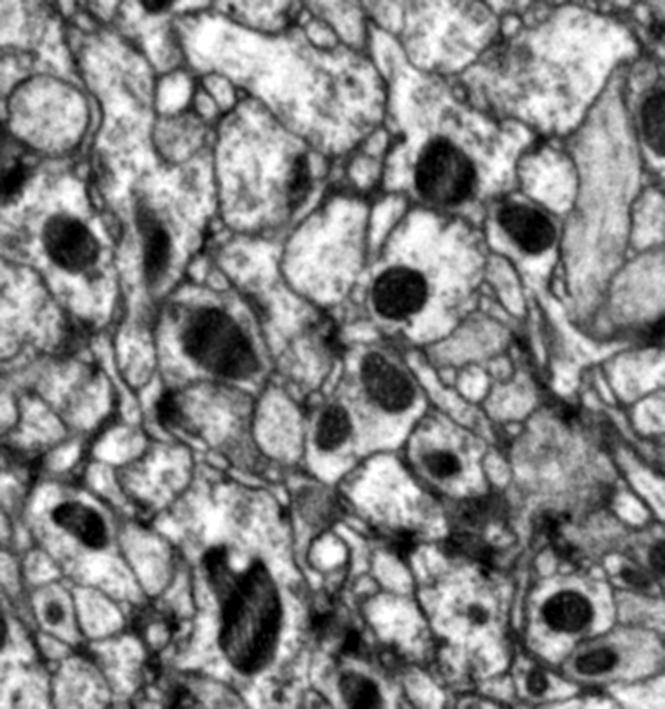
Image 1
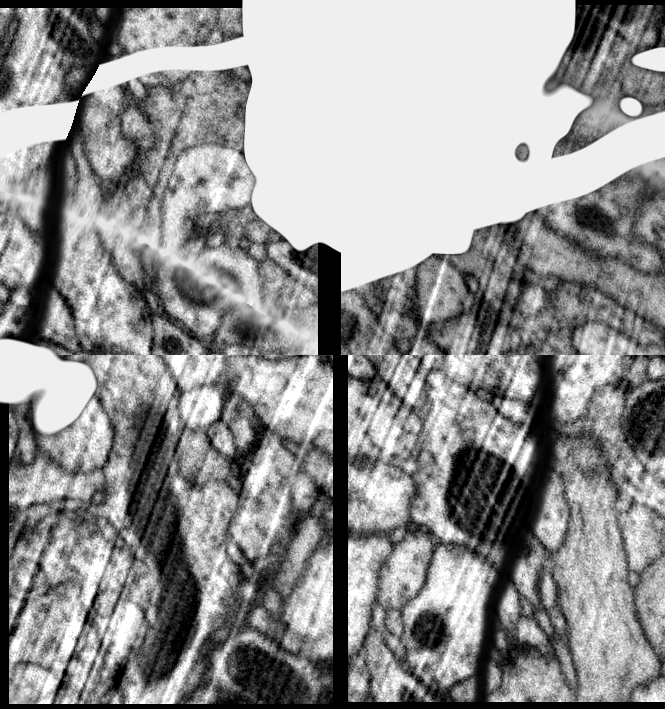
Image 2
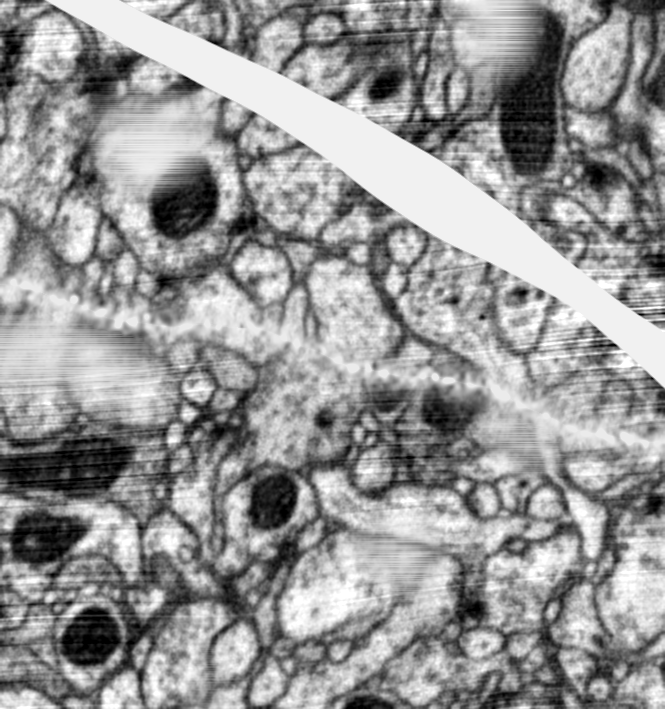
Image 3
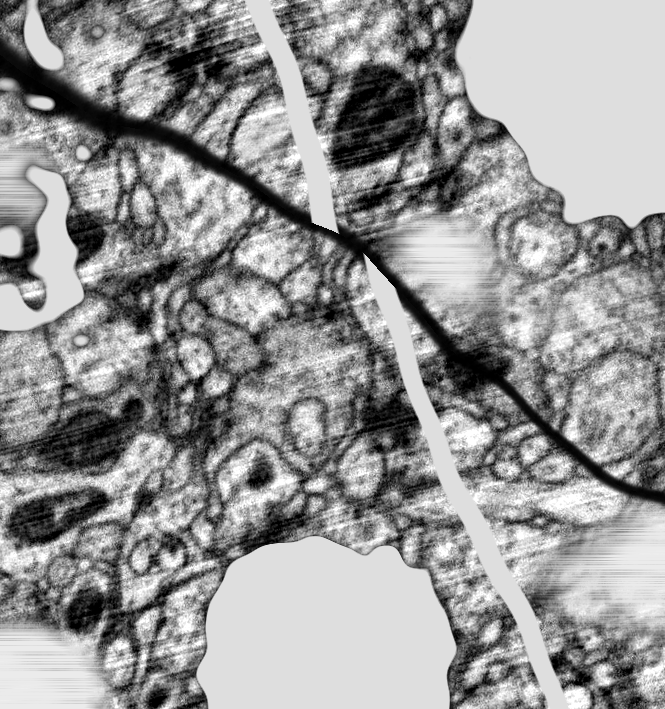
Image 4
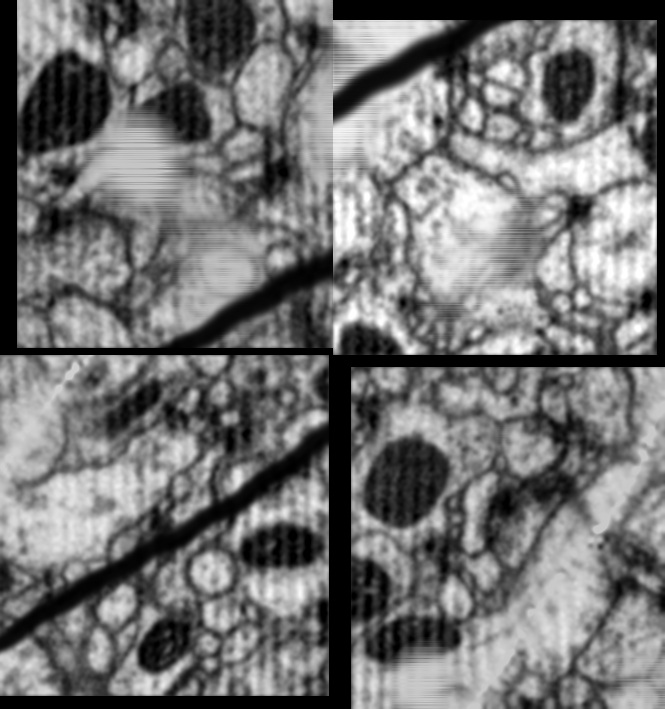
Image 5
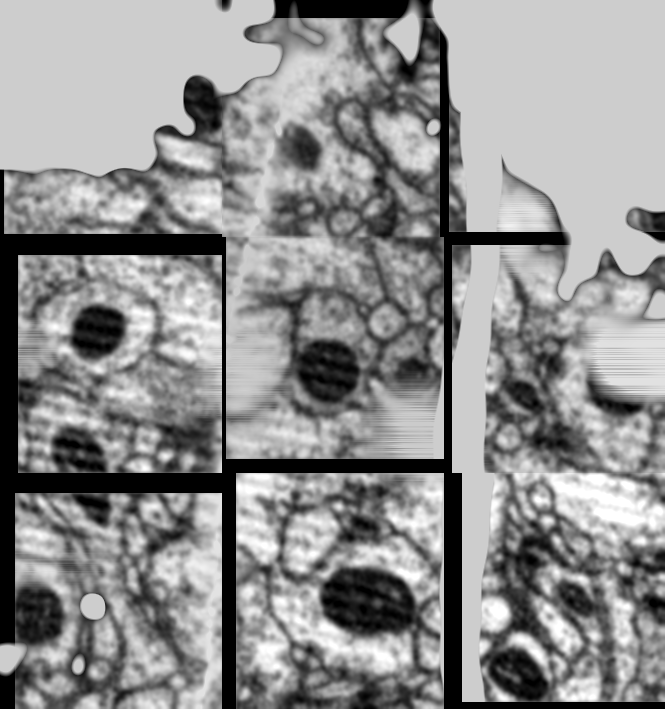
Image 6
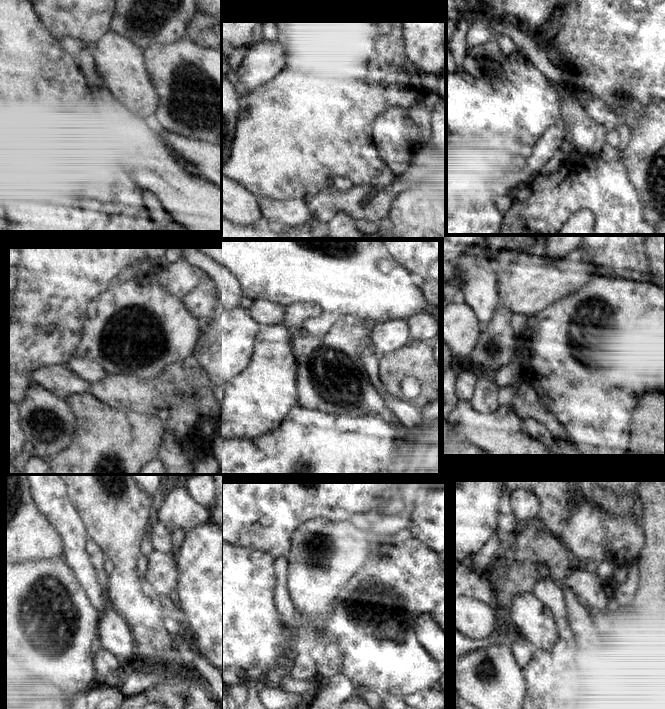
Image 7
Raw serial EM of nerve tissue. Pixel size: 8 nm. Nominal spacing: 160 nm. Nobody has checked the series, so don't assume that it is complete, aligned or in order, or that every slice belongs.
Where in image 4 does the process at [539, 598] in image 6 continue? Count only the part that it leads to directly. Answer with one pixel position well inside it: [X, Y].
[117, 666]

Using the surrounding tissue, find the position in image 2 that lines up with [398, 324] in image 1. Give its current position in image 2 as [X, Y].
[431, 657]

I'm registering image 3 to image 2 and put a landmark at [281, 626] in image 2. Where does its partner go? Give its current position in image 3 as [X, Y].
[379, 322]

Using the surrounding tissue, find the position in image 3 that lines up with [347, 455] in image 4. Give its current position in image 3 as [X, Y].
[349, 478]

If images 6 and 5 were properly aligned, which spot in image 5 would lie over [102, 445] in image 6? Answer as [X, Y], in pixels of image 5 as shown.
[536, 75]

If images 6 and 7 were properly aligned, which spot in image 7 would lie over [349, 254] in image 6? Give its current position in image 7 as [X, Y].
[348, 264]

